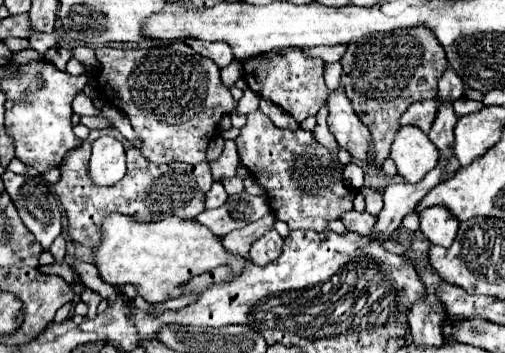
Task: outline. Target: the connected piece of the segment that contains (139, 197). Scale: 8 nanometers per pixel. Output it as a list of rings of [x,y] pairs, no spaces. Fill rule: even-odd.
[[[94,129],[90,131],[88,139],[84,139],[76,149],[68,151],[64,161],[60,163],[60,181],[54,183],[54,191],[60,199],[60,205],[66,211],[68,217],[68,235],[74,243],[82,243],[86,247],[96,247],[96,239],[100,239],[100,223],[106,213],[126,213],[134,215],[140,221],[152,221],[152,219],[164,219],[168,215],[176,215],[182,219],[194,219],[200,211],[204,211],[204,195],[212,185],[210,167],[208,163],[168,163],[168,165],[154,165],[148,163],[132,143],[122,137],[116,129]],[[100,135],[112,135],[116,137],[128,157],[128,171],[124,179],[112,187],[96,187],[88,179],[88,155],[92,141]]]

